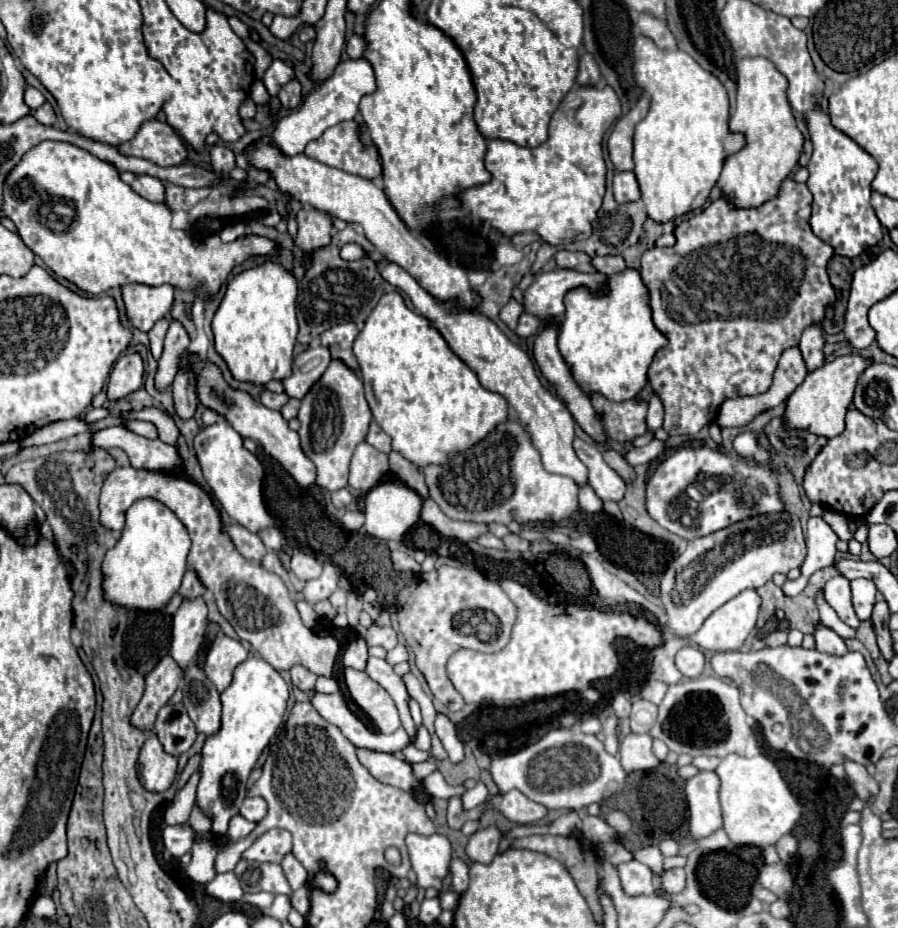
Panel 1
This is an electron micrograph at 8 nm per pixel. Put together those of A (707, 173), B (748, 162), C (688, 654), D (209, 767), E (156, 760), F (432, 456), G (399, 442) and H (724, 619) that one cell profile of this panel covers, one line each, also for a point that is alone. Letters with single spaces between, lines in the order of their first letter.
A
B
C
D
E
F G
H

